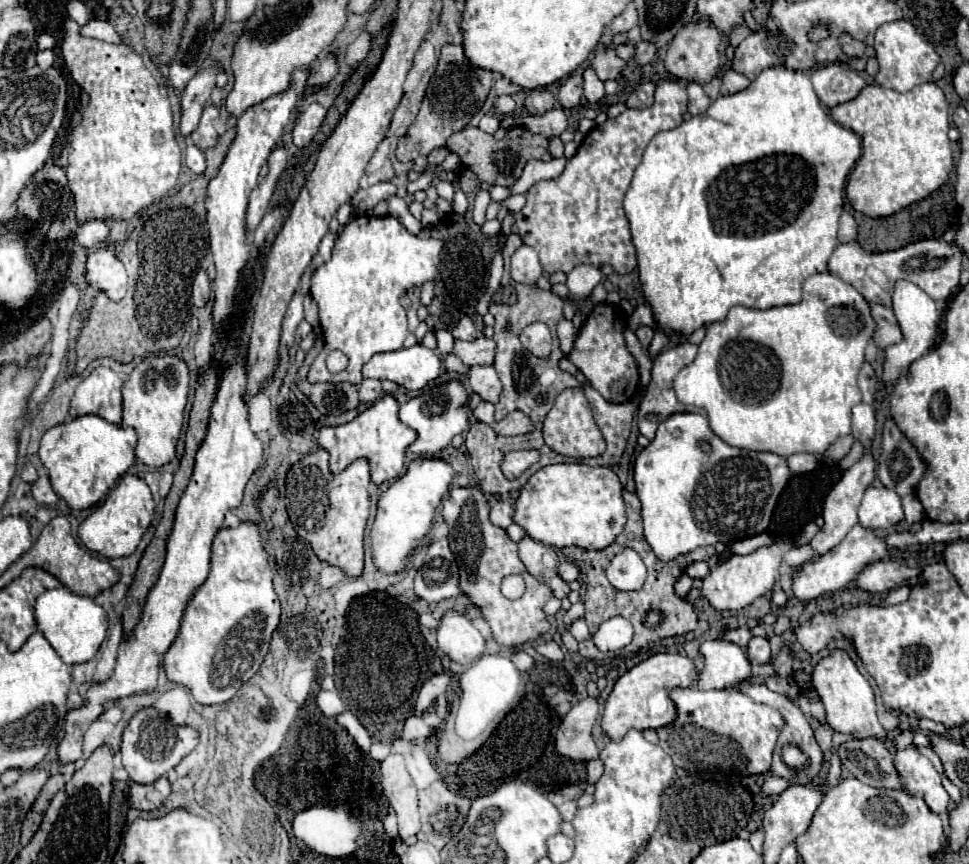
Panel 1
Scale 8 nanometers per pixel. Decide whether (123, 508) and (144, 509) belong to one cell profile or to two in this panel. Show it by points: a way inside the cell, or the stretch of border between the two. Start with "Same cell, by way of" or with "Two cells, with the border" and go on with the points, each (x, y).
Same cell, by way of (135, 510)

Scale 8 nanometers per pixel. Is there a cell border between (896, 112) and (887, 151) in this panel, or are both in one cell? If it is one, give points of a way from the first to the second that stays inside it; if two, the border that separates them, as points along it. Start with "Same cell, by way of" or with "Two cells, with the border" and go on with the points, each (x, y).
Same cell, by way of (894, 147)

